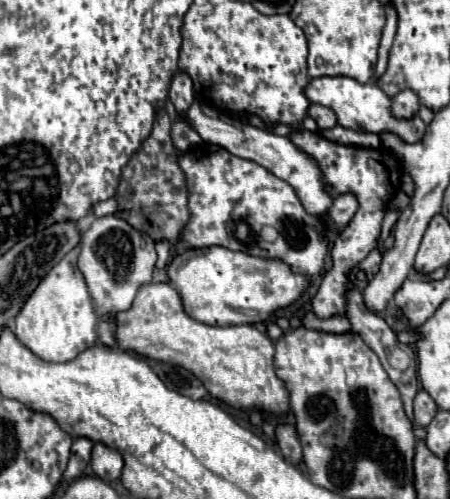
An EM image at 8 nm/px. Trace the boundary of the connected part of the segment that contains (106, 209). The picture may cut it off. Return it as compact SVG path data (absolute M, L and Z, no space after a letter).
M107 199L107 201L101 201L101 203L93 205L93 215L95 217L113 215L113 211L117 211L117 203L113 203L113 199Z

